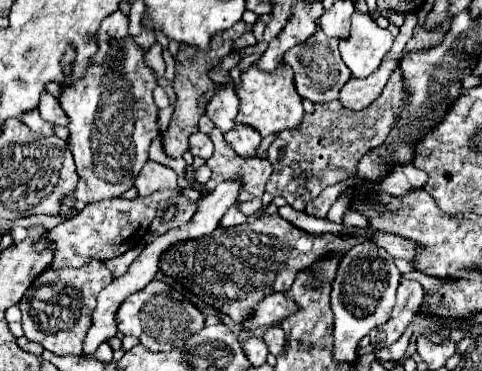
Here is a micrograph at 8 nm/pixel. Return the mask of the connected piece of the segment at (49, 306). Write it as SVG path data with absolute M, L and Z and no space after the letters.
M90 261L80 269L46 269L18 303L22 311L24 337L40 343L54 355L80 355L84 337L92 325L96 297L112 279L112 273L100 261Z

